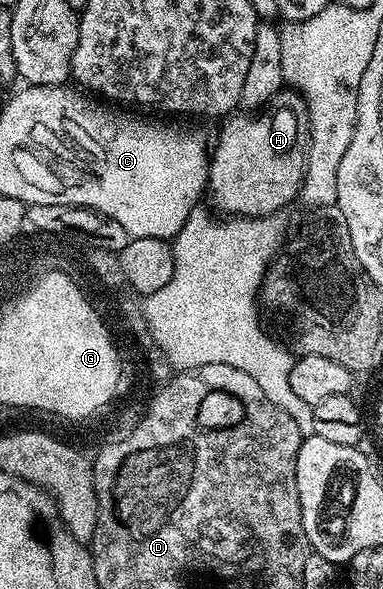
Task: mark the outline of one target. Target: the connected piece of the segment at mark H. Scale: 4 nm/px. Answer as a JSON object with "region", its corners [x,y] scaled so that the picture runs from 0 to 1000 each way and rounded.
{"region":[[[744,149],[715,165],[681,185],[676,190],[637,190],[648,194],[627,194],[616,190],[593,202],[595,207],[574,221],[574,229],[567,231],[564,241],[559,234],[559,246],[548,255],[548,273],[543,278],[543,314],[538,317],[540,328],[554,329],[554,343],[567,350],[567,358],[582,360],[595,367],[624,367],[629,370],[684,370],[705,363],[739,358],[739,350],[749,343],[775,341],[783,319],[794,314],[794,270],[799,267],[799,229],[804,226],[804,180],[794,173],[786,160],[773,158],[760,149]]]}

